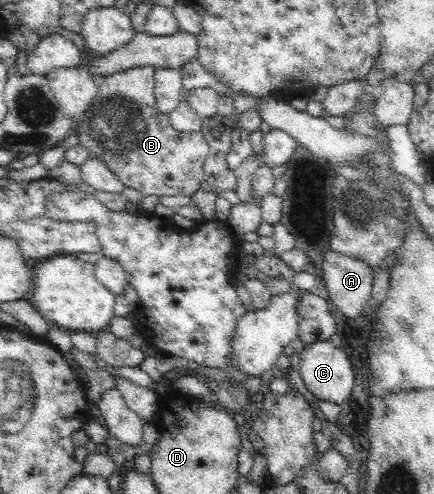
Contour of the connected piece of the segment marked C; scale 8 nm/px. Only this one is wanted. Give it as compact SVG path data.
M317 341L305 346L300 352L300 368L298 374L307 387L307 391L315 397L316 401L333 402L340 407L345 405L351 396L355 375L349 358L343 348L339 348L327 341Z

